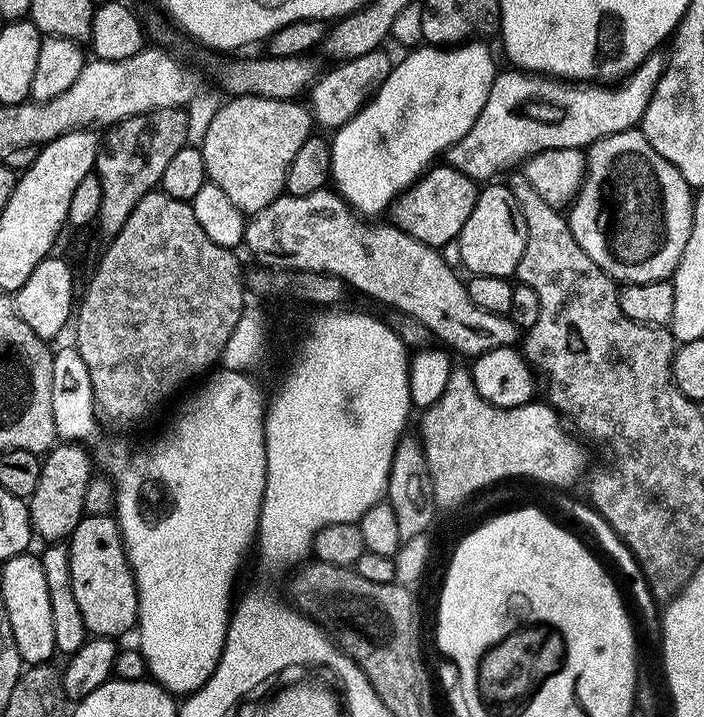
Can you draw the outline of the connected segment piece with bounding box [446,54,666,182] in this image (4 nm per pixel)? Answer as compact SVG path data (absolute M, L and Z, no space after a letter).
M660 54L647 56L643 62L638 65L635 70L620 80L615 86L605 86L600 82L565 82L559 78L545 78L540 74L529 74L523 70L511 70L512 72L497 71L494 82L490 86L490 94L486 98L486 106L482 106L482 110L478 114L478 118L474 118L474 126L470 126L470 130L466 130L466 134L456 144L453 144L446 153L446 163L451 168L456 168L462 174L466 174L470 179L477 182L488 182L499 174L503 168L512 168L516 163L527 161L528 157L536 156L539 152L546 150L562 150L563 148L587 149L588 145L598 142L607 136L613 136L619 132L625 132L631 128L636 128L643 121L646 114L646 106L650 102L650 98L654 94L654 90L658 86L658 78L664 73L665 57Z

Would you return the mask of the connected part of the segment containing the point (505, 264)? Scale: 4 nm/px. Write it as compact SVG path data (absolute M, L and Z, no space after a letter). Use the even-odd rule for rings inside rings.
M500 182L485 183L477 191L474 210L470 210L470 218L466 218L458 237L460 264L468 267L473 276L511 277L526 250L526 218L522 218L522 210L507 183L496 183Z

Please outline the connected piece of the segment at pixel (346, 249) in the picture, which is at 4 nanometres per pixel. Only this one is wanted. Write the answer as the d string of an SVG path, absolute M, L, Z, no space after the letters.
M323 187L305 196L279 196L270 202L270 206L266 206L266 210L251 213L244 226L242 244L248 247L249 254L256 259L255 263L265 268L316 271L337 276L350 289L368 296L372 302L385 304L385 309L414 318L426 326L426 330L435 339L437 336L442 343L449 344L444 346L453 353L461 352L467 358L478 357L490 350L513 347L521 339L521 329L517 328L508 315L490 314L490 310L482 310L482 306L474 306L474 302L470 302L465 281L456 277L457 269L451 264L445 264L443 255L437 249L418 242L418 238L410 238L410 234L395 226L370 228L366 224L369 223L349 208L335 191Z

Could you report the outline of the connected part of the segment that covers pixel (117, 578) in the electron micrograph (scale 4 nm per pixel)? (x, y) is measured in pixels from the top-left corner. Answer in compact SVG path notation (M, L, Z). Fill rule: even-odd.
M115 515L87 516L78 522L66 541L70 558L70 586L74 586L74 599L78 601L78 610L82 613L82 622L86 622L86 630L93 637L107 636L121 638L138 624L138 594L136 579L132 567L128 564L128 555L124 549L124 539L120 527L116 524Z

